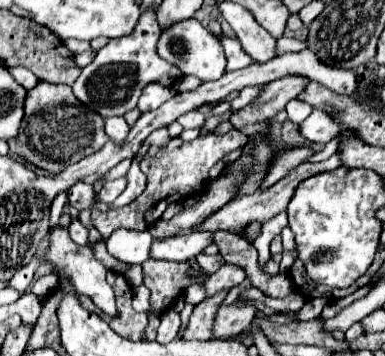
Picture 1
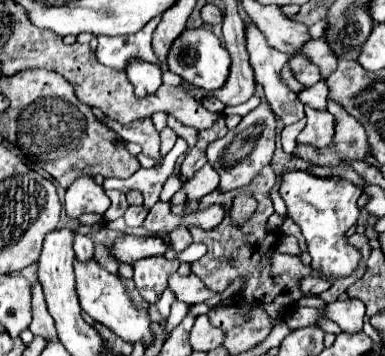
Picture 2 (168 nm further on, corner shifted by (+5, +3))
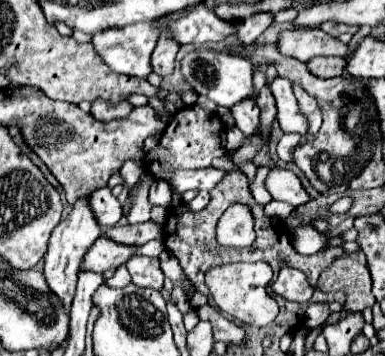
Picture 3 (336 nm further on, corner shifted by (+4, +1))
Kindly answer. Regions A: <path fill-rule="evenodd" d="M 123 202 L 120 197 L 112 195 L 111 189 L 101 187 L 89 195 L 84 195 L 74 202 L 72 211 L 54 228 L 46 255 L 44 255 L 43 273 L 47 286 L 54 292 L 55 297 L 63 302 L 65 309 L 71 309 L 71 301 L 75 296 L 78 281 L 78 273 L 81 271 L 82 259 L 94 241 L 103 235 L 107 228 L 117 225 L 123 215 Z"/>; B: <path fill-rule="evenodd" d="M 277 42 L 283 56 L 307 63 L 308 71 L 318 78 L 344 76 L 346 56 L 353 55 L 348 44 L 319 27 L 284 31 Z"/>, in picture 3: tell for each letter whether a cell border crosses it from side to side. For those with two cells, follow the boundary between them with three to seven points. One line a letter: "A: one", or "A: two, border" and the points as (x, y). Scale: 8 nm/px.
A: two, border (89, 195), (88, 202), (93, 216), (104, 229)
B: two, border (342, 58), (332, 55), (316, 56), (307, 63)

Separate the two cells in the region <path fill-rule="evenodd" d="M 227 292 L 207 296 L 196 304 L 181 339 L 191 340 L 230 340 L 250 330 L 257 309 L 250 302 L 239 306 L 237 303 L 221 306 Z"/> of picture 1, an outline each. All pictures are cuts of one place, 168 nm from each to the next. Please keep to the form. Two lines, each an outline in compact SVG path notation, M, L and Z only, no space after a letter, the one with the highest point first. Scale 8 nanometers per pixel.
M227 292L207 296L201 303L196 304L194 311L186 329L182 331L181 339L191 340L208 340L211 338L211 327L214 326L214 317L221 307L222 301L226 298Z
M250 302L239 306L237 303L221 306L214 317L211 327L211 338L214 340L230 340L250 330L257 309Z

